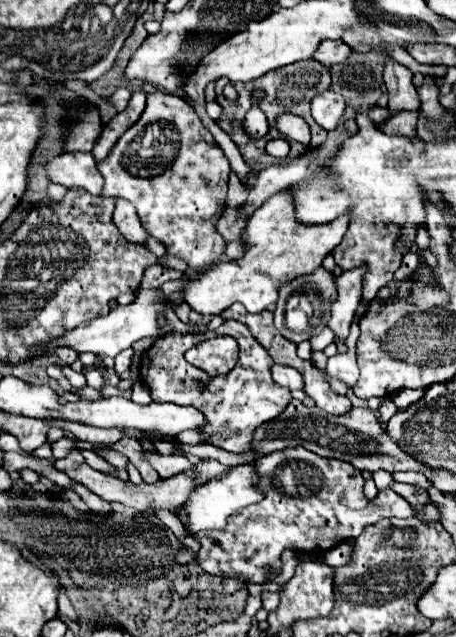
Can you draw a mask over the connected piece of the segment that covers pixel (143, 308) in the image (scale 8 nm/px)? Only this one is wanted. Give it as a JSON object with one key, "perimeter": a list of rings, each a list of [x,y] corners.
{"perimeter":[[[138,289],[136,291],[136,301],[132,305],[126,307],[114,307],[110,309],[110,313],[106,317],[96,317],[84,325],[78,325],[76,329],[70,329],[68,333],[64,333],[64,337],[58,337],[56,341],[50,341],[48,345],[34,345],[30,349],[32,359],[42,359],[42,357],[50,357],[56,353],[58,347],[70,347],[74,349],[78,355],[82,353],[94,353],[94,355],[108,355],[108,357],[116,357],[120,351],[132,347],[132,343],[136,343],[138,339],[144,337],[154,337],[160,333],[160,327],[156,323],[158,313],[164,313],[166,303],[158,297],[156,289]]]}

